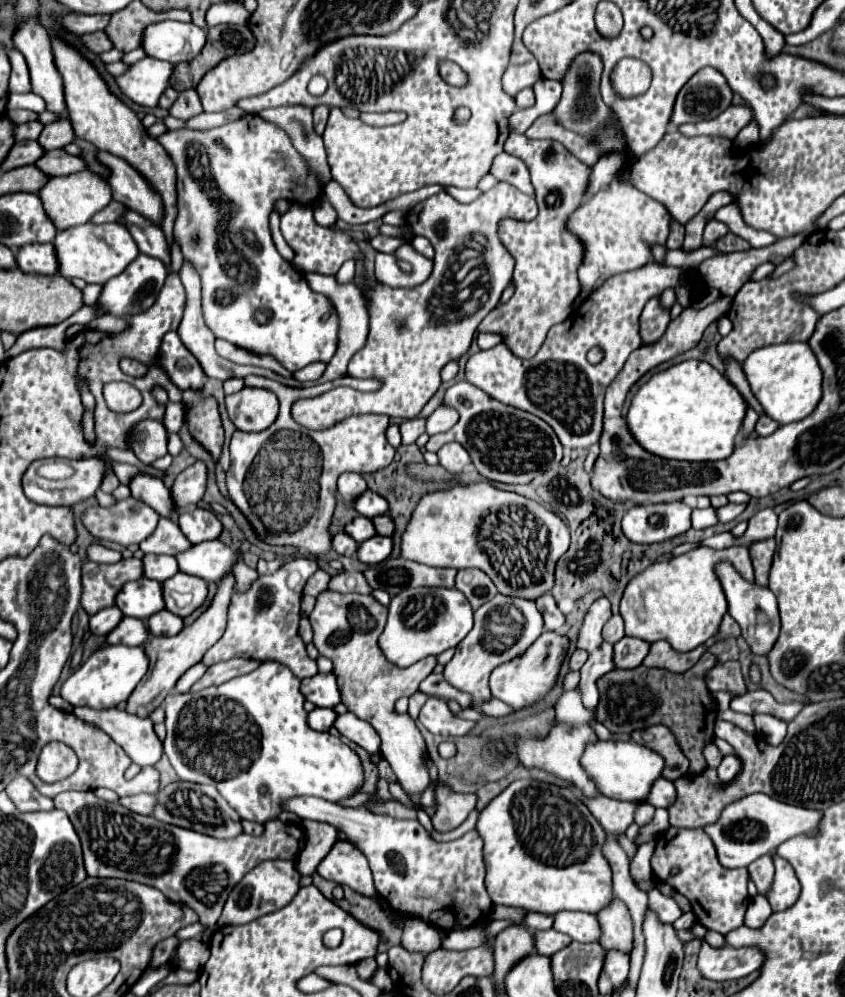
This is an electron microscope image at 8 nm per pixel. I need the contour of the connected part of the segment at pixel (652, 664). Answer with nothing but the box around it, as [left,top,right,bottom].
[643,641,709,673]

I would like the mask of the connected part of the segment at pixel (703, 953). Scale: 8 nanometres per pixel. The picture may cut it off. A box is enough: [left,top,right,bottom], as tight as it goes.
[699,939,765,981]

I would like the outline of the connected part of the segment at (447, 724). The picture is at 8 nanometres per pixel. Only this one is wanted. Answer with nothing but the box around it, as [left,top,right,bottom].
[421,699,477,737]

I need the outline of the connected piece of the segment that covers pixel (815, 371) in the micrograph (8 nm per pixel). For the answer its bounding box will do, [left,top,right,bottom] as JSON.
[743,343,823,425]

